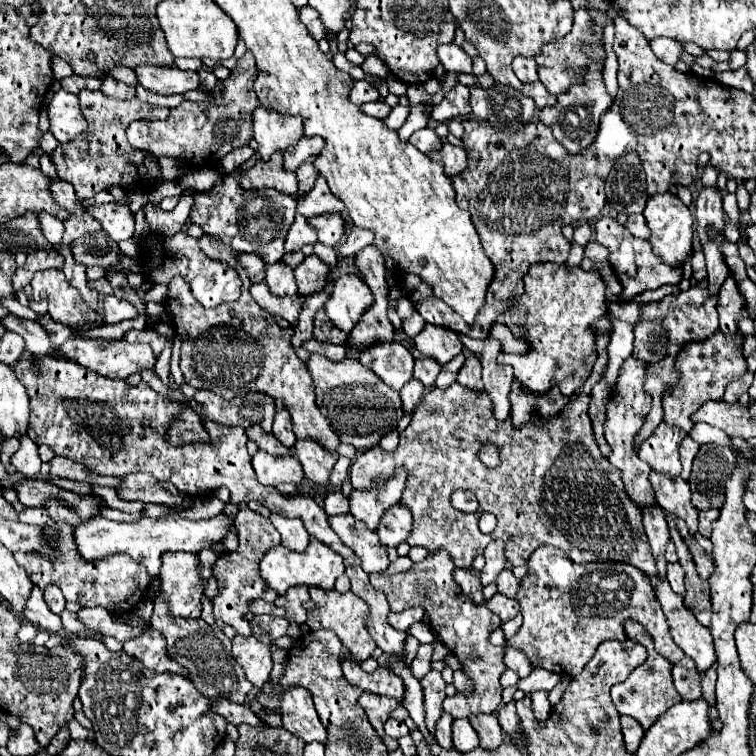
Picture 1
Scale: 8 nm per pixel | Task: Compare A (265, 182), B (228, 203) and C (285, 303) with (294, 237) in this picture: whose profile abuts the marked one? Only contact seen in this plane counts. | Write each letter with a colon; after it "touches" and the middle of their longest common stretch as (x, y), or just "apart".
A: apart
B: touches (287, 233)
C: apart

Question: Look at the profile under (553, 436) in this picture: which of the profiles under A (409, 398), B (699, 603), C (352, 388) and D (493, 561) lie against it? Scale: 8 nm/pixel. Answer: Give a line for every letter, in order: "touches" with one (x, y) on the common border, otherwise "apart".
A: touches (419, 403)
B: touches (693, 613)
C: touches (368, 448)
D: touches (504, 547)

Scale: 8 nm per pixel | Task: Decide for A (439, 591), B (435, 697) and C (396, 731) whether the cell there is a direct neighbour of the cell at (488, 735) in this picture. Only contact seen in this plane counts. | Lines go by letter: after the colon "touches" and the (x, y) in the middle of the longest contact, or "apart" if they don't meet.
A: touches (481, 713)
B: apart
C: apart

